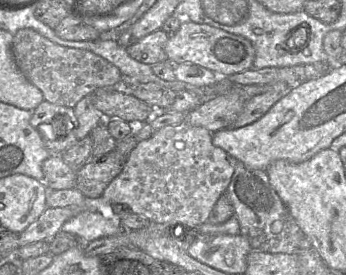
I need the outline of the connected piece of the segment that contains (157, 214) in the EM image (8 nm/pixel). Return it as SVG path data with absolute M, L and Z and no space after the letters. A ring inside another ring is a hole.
M185 119L137 142L122 172L106 187L95 208L106 210L111 204L125 204L152 224L172 225L175 230L190 231L206 223L218 199L227 192L234 172L228 154L213 145L212 134Z

